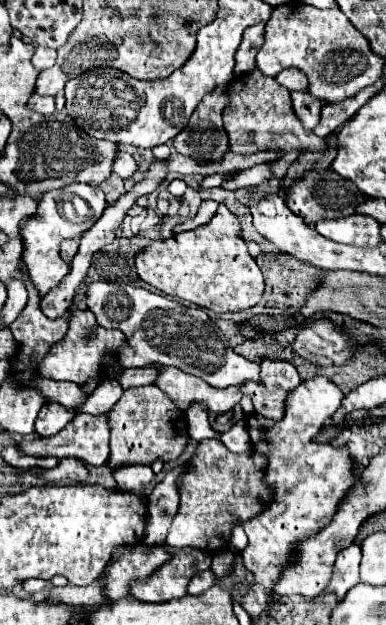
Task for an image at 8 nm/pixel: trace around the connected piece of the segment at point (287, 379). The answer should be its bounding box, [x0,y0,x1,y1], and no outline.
[238,357,302,421]

